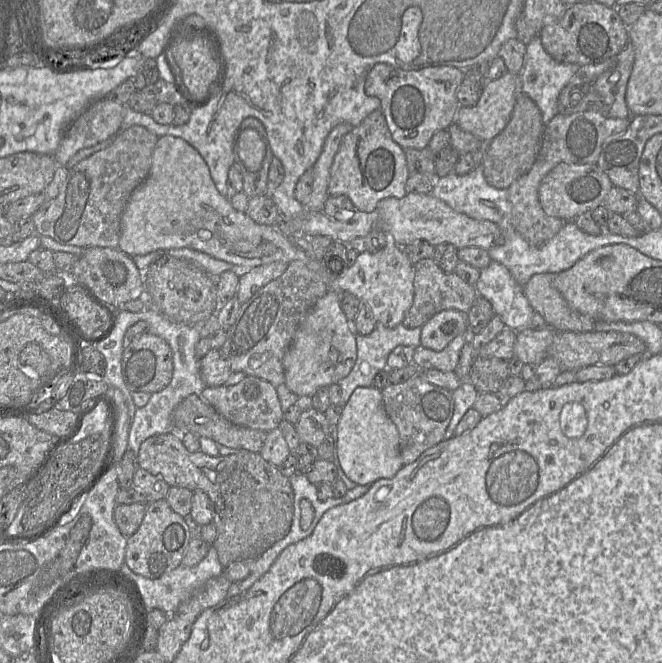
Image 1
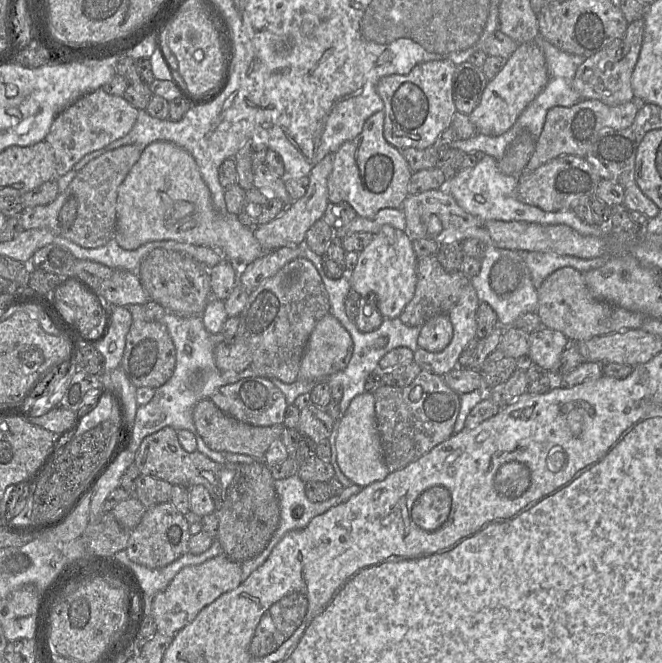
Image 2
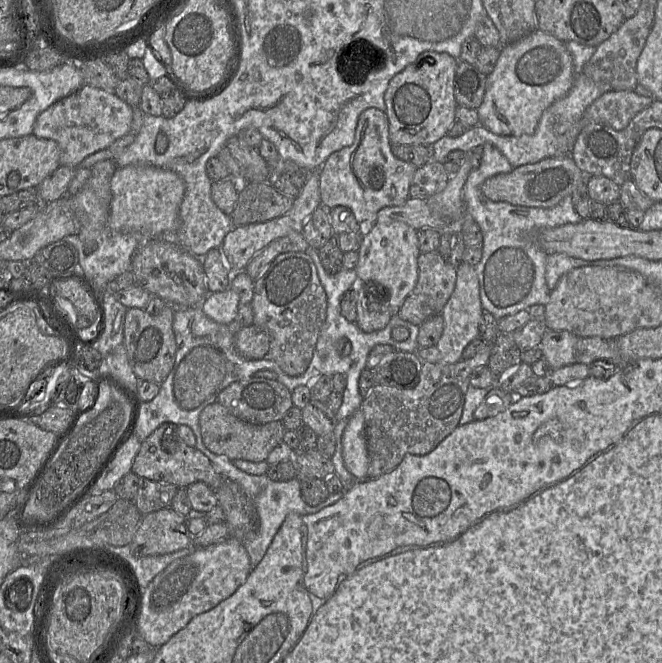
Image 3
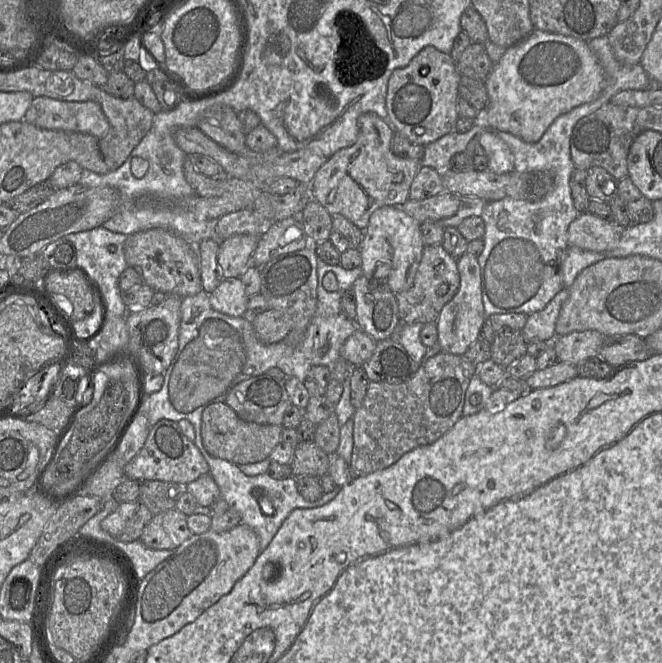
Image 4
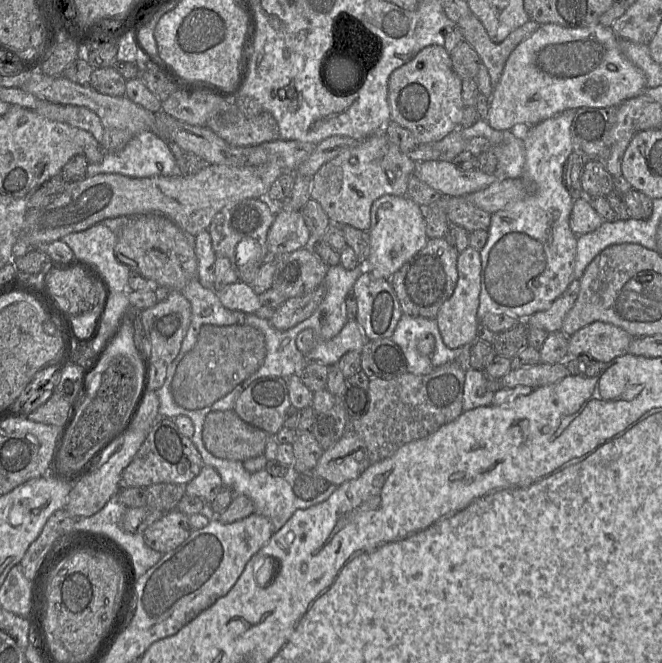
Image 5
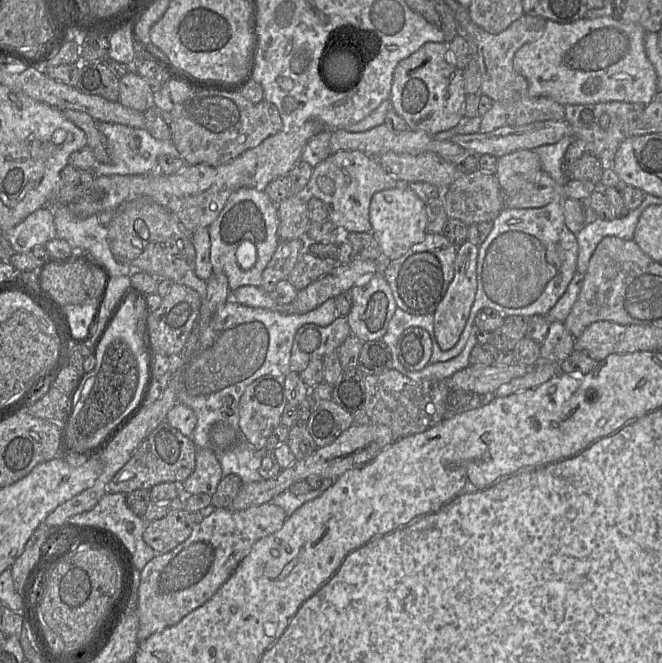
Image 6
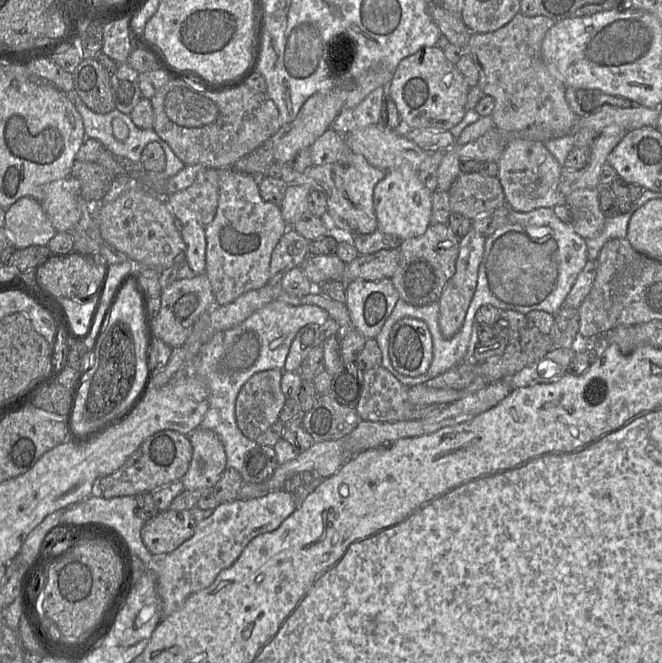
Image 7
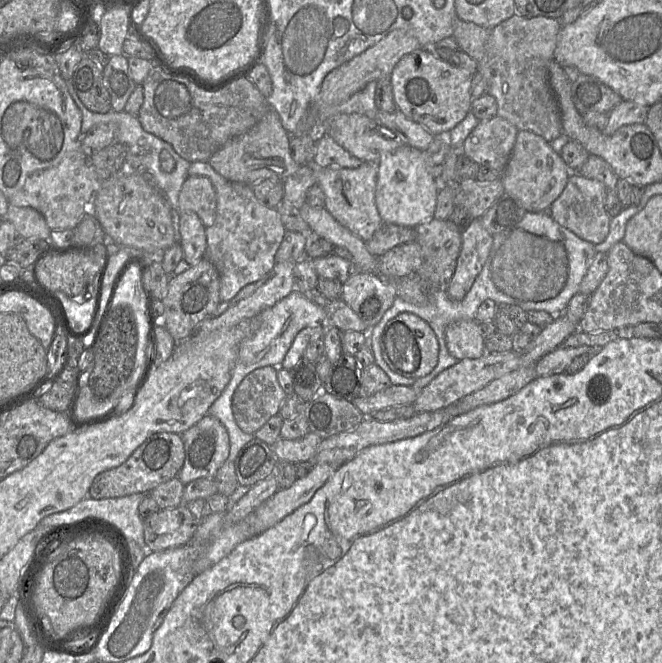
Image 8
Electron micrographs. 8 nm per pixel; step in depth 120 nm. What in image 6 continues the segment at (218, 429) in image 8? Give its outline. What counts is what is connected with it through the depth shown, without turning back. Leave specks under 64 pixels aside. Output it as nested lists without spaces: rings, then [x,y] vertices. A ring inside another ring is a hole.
[[[197,448],[195,469],[183,482],[185,494],[205,493],[212,496],[222,478],[221,465],[214,451]]]

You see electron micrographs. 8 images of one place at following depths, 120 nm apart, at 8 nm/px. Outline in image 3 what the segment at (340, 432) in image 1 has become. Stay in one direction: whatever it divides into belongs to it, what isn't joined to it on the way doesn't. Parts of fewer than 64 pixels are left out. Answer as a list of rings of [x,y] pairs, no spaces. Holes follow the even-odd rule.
[[[358,409],[348,419],[342,436],[342,455],[345,467],[356,480],[365,480],[369,467],[365,419]]]

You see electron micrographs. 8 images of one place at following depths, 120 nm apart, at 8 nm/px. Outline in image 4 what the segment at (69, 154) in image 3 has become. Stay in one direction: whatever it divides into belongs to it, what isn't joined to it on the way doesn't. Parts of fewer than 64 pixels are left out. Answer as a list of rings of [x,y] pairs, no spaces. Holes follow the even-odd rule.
[[[46,96],[33,98],[24,120],[39,128],[87,133],[97,139],[104,137],[109,129],[98,103],[62,101]]]

